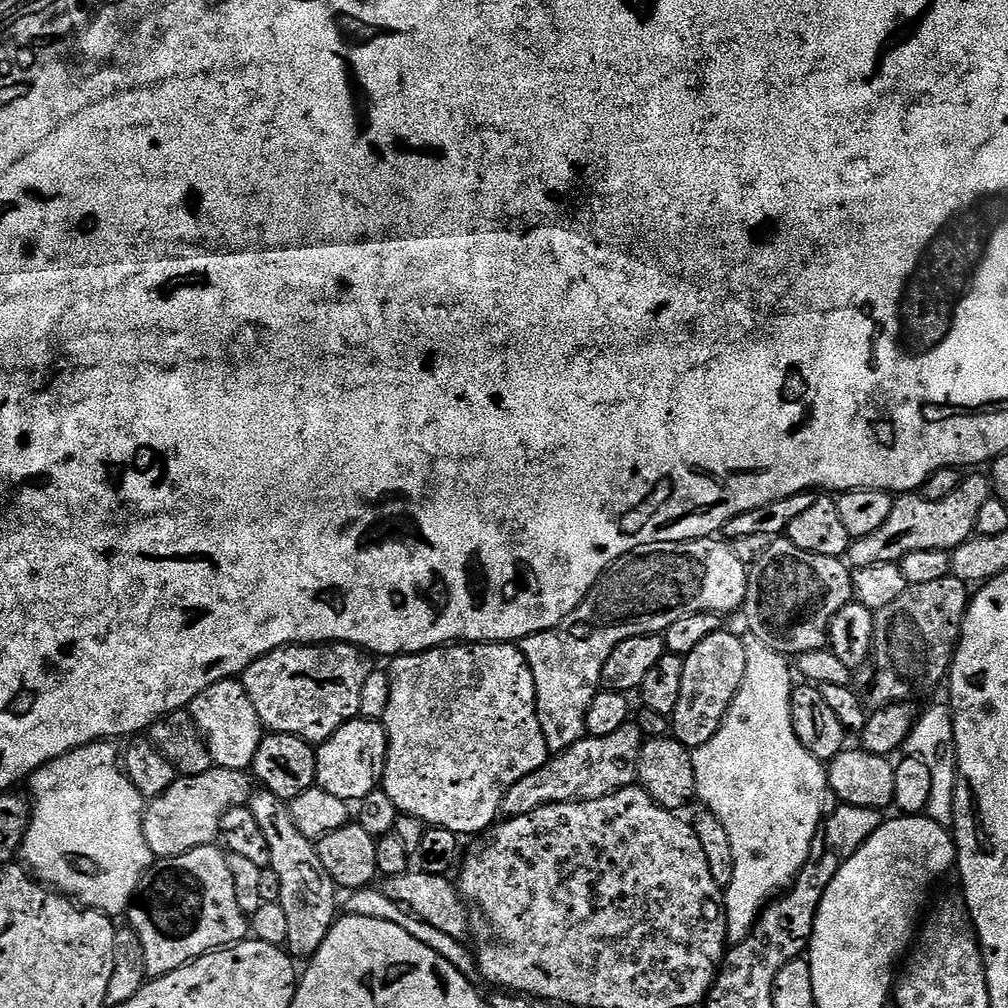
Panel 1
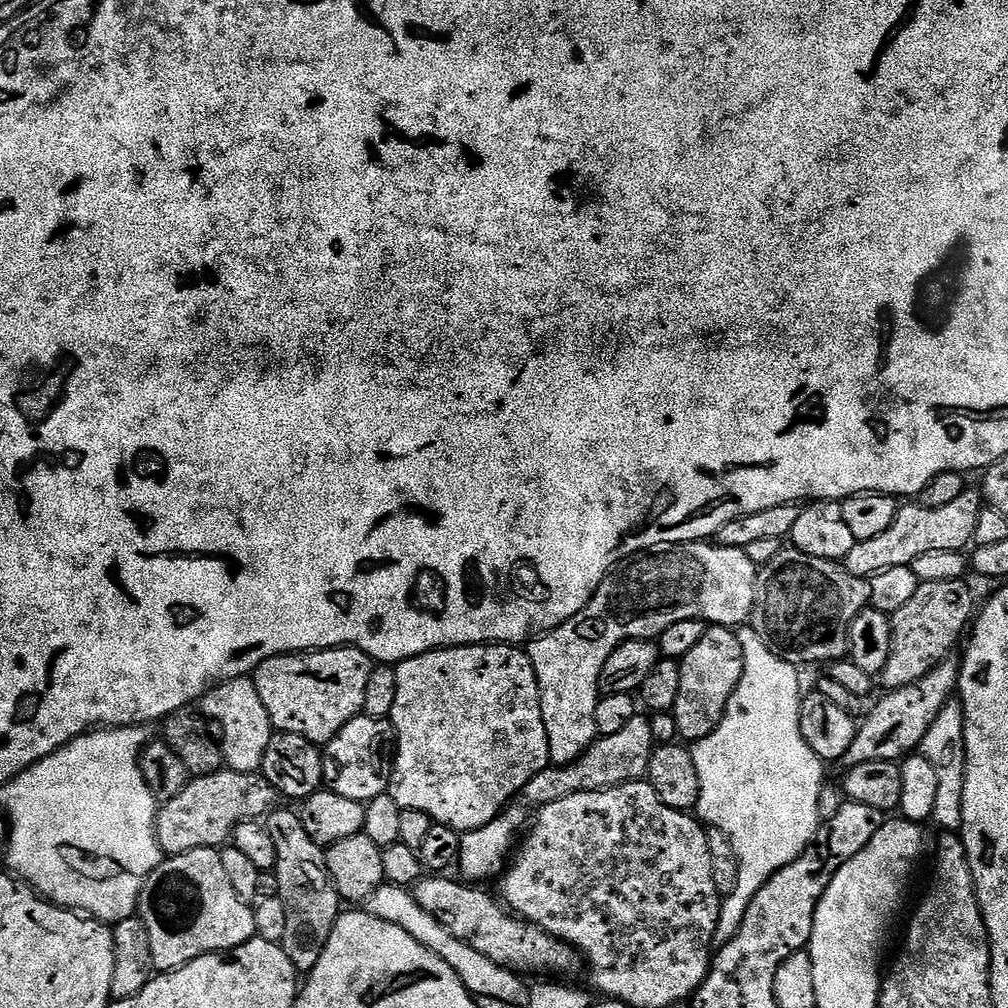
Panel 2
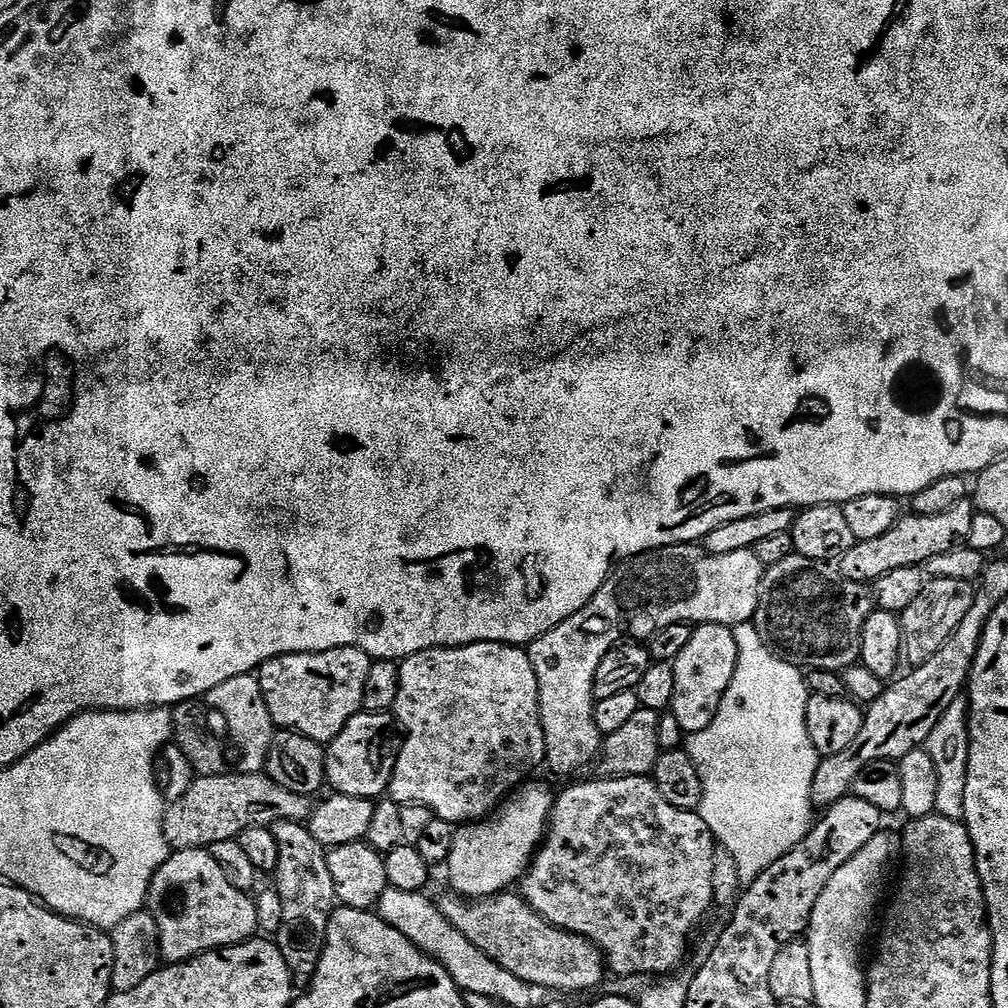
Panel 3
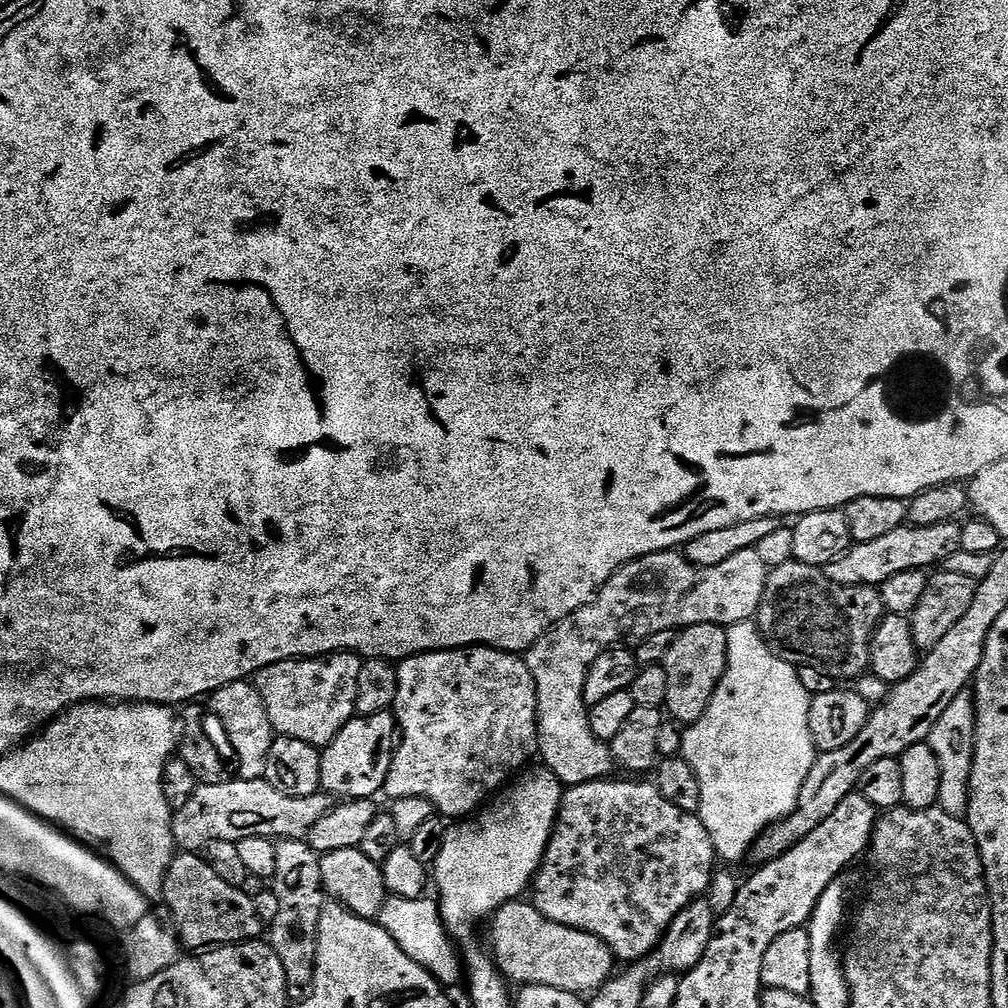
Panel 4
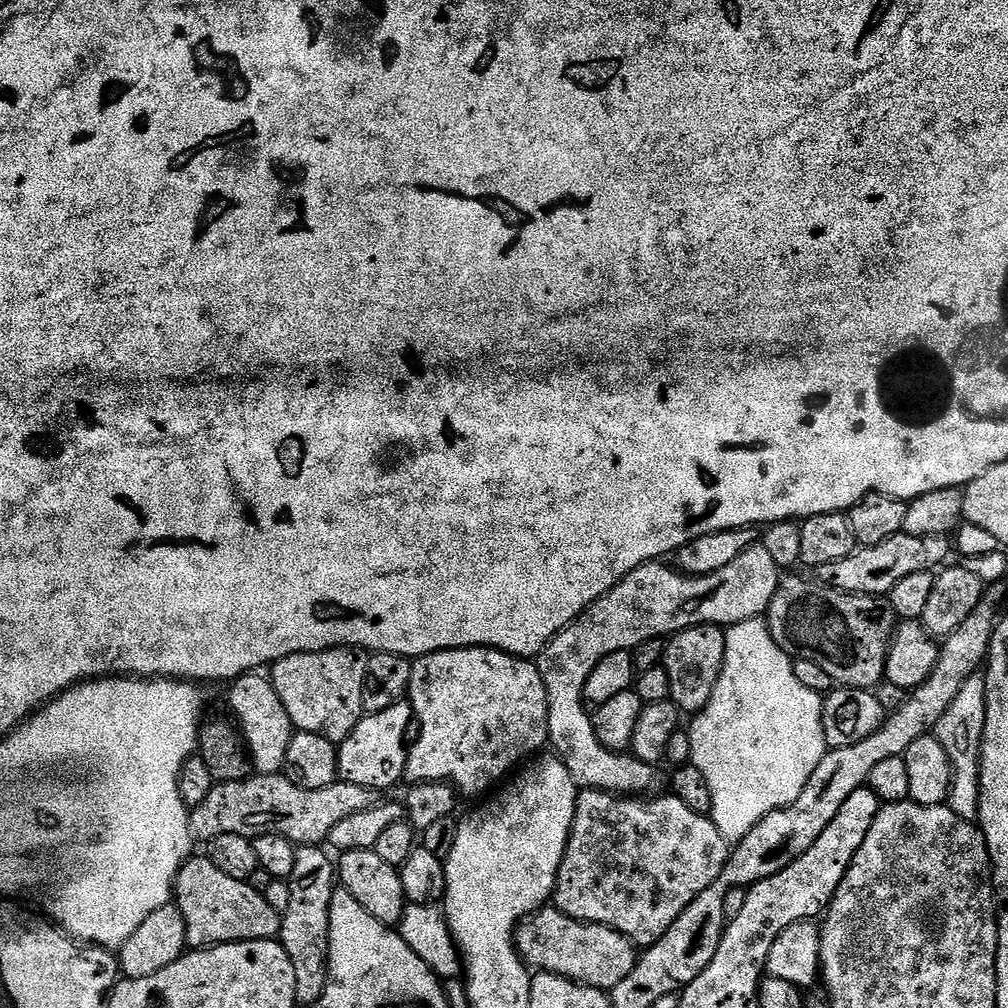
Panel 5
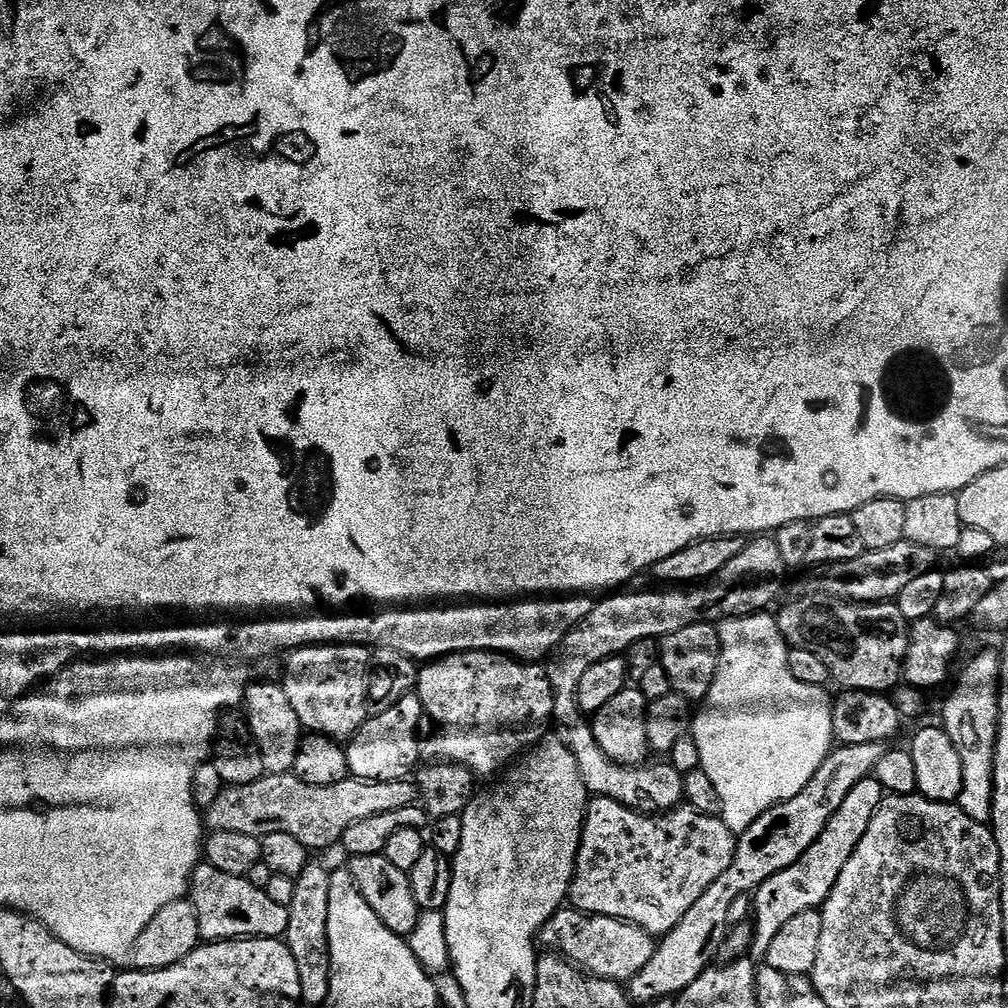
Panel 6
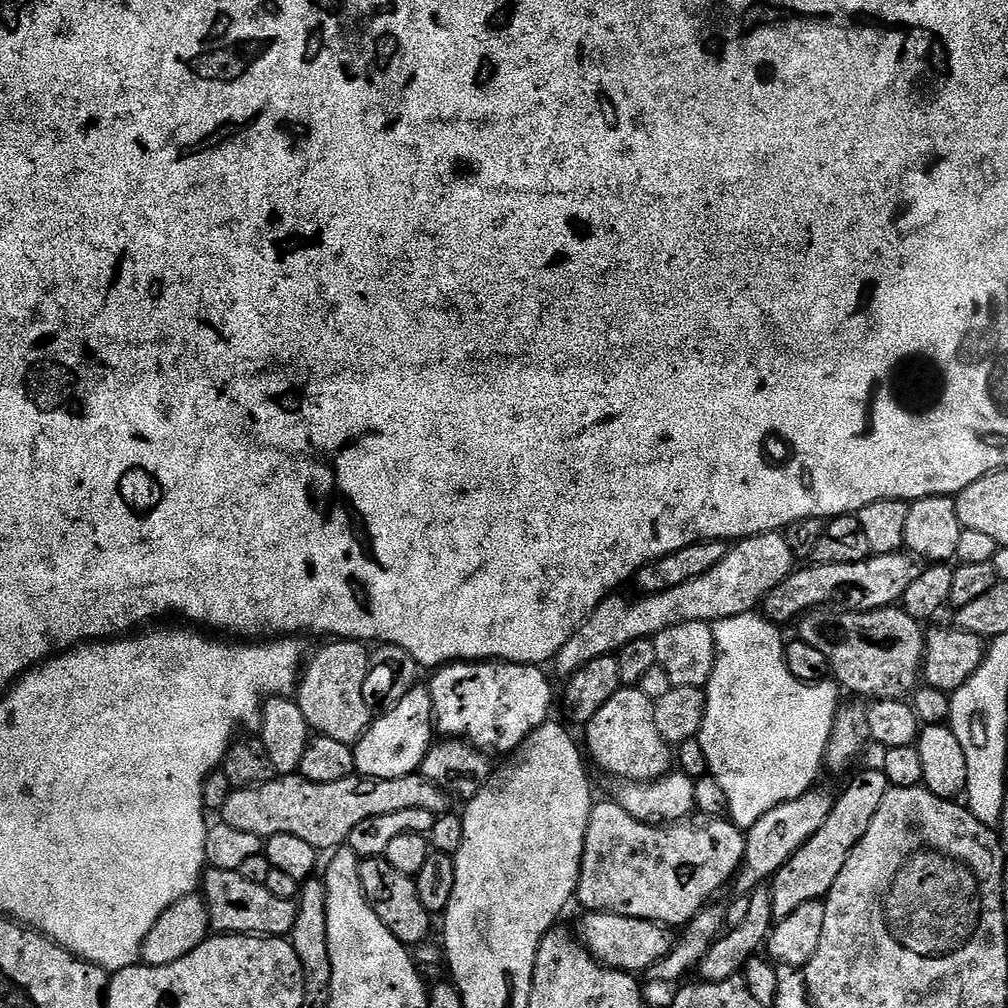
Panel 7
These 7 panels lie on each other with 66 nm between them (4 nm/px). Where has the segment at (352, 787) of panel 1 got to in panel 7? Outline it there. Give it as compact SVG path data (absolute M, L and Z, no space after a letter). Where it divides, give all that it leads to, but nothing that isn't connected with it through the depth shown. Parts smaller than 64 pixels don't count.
M417 686L410 690L410 694L406 694L406 698L402 698L402 702L379 713L368 725L362 738L356 741L352 753L357 773L375 780L417 775L426 754L432 749L432 732L434 733L432 699L427 687Z

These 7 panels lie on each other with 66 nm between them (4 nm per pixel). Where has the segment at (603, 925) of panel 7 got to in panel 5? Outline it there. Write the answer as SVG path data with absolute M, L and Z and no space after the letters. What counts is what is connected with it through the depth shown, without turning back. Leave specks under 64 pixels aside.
M545 906L532 913L516 930L516 951L532 970L553 972L591 988L610 990L634 970L637 945L629 936L601 924L575 920L555 906Z

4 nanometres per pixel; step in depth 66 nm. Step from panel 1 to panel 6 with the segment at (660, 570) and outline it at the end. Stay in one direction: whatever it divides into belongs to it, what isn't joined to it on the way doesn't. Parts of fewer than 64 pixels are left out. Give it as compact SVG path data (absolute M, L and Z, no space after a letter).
M752 538L745 543L736 558L726 562L726 566L722 566L722 570L718 570L718 574L708 580L688 582L683 586L644 588L641 592L620 590L605 595L599 602L593 603L586 618L579 620L564 635L546 664L550 686L554 690L554 732L568 747L570 754L574 754L574 762L578 762L578 774L592 796L614 798L614 802L630 810L655 816L681 807L684 799L684 773L674 770L674 766L667 762L619 764L602 754L602 748L598 742L594 742L589 717L578 706L576 691L578 682L582 682L582 674L586 674L594 662L626 653L640 639L659 641L674 634L674 630L682 630L686 626L711 624L765 611L776 592L780 575L785 575L785 572L782 554L778 554L775 539Z

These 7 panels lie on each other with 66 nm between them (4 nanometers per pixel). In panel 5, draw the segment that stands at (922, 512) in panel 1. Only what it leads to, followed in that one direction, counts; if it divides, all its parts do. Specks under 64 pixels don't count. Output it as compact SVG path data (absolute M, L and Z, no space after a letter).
M902 531L894 534L894 538L886 542L878 542L878 546L857 547L855 552L842 558L834 565L834 584L843 592L857 592L884 598L894 590L894 586L898 586L898 582L902 582L902 578L908 577L909 574L922 574L939 569L945 563L943 560L948 555L953 555L953 552L953 541L947 535L915 536Z

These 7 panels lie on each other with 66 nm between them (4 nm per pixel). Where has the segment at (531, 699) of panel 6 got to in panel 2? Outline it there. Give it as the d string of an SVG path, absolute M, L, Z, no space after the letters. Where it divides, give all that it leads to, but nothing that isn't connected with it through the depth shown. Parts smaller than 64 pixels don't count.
M466 644L463 648L435 648L433 652L411 656L395 665L398 678L398 695L394 698L394 710L391 714L392 728L396 731L396 754L392 761L392 780L388 792L402 809L418 810L438 824L445 824L458 833L473 832L496 819L505 808L509 807L512 795L523 793L526 782L534 774L549 767L548 739L546 726L542 722L542 702L538 678L523 647L511 644Z

